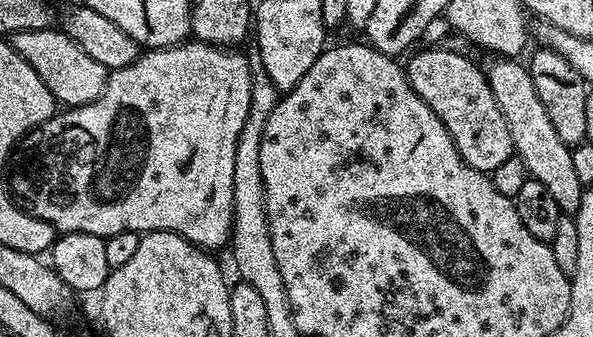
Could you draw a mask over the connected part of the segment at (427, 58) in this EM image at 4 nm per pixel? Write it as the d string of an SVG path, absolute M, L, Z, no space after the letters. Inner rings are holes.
M443 46L428 48L425 52L413 51L406 60L408 81L413 90L442 118L458 154L474 170L492 173L502 162L513 156L510 130L506 126L506 118L502 118L502 110L498 110L498 102L494 102L494 94L483 67L475 64L473 57L451 53Z

